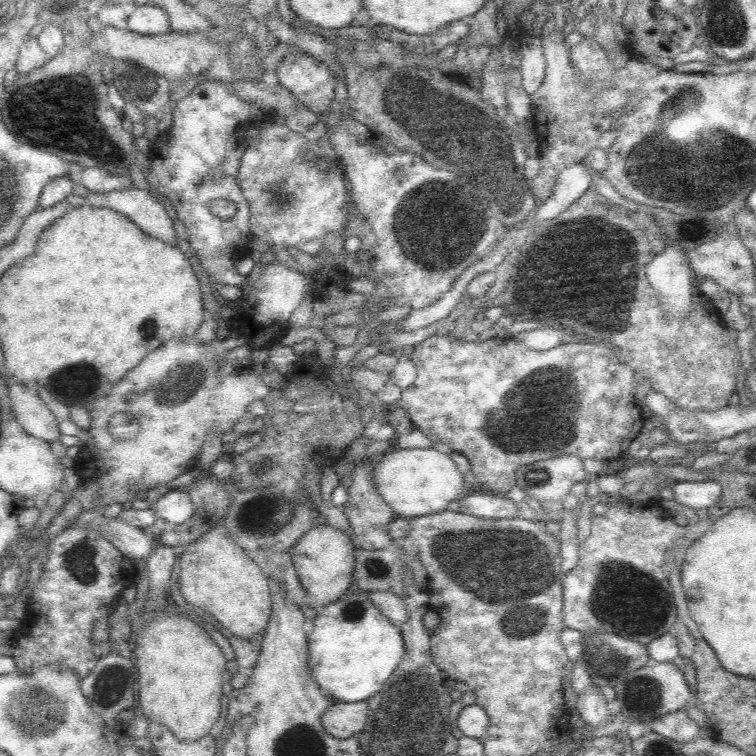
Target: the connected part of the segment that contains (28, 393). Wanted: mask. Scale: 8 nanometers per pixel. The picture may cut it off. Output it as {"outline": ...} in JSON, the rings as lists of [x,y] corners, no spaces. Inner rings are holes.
{"outline":[[[14,380],[7,385],[12,412],[26,433],[48,442],[58,440],[61,432],[57,420],[34,386],[28,388]]]}

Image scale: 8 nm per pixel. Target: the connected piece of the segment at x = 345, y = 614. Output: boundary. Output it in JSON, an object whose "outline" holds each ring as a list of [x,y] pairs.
{"outline":[[[354,589],[316,611],[308,626],[308,668],[312,680],[337,701],[368,700],[382,690],[404,655],[401,627],[390,622],[367,597]]]}

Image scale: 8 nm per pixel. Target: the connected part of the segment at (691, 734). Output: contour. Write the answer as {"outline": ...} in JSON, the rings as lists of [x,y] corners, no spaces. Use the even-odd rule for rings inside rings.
{"outline":[[[682,706],[675,711],[653,718],[648,729],[678,743],[692,740],[701,734],[700,728],[688,717],[686,711],[687,709]]]}

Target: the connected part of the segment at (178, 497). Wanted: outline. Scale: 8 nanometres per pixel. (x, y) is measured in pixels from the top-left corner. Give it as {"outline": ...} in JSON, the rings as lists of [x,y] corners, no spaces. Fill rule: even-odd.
{"outline":[[[172,488],[151,508],[157,519],[164,519],[168,525],[187,523],[195,510],[187,488]]]}

